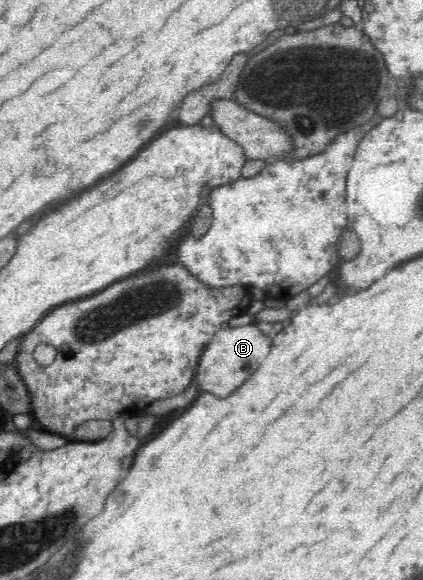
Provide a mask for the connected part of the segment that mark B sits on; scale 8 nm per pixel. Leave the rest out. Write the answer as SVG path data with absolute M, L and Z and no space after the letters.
M254 321L249 325L218 330L200 357L196 370L198 388L218 398L230 396L230 392L242 386L242 383L245 383L261 365L270 350L272 339L272 336L261 332Z

